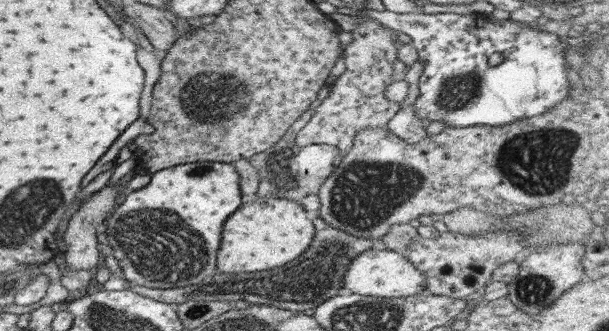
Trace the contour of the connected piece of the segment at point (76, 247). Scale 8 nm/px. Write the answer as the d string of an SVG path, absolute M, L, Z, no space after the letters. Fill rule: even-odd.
M117 183L113 186L105 186L94 192L85 202L76 210L63 233L63 241L66 246L64 255L64 268L74 272L74 270L86 269L93 271L97 266L101 265L102 250L98 242L96 242L96 227L104 221L106 213L114 209L114 197L116 197Z

